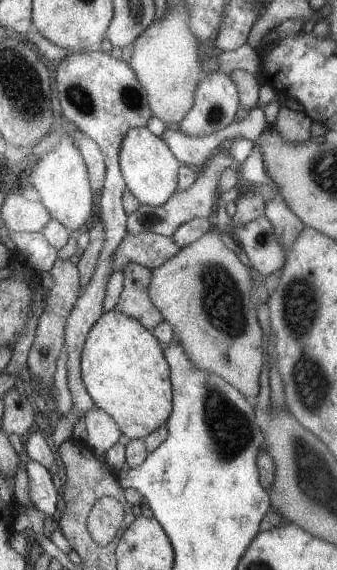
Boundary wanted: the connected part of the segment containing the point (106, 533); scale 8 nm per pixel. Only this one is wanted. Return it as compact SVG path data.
M104 496L90 508L87 517L88 533L98 547L110 543L120 527L124 511L113 497Z

